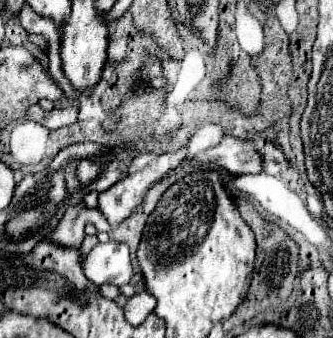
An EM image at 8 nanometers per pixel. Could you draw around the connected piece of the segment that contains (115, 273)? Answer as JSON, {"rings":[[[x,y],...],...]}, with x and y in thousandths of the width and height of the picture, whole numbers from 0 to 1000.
{"rings":[[[318,713],[294,719],[252,766],[252,814],[282,843],[378,843],[396,825],[396,784],[384,760],[384,725]]]}

